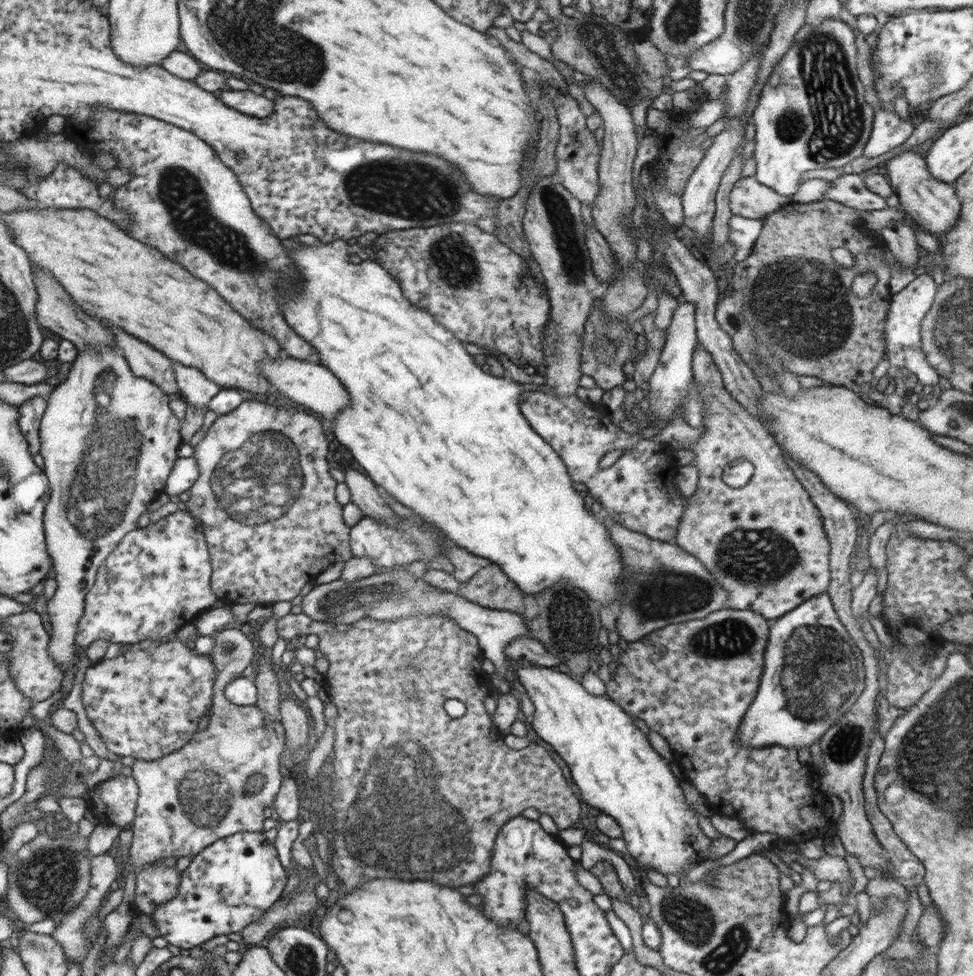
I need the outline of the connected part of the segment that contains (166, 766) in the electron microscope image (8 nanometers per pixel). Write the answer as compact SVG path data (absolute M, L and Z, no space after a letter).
M231 627L211 634L215 646L207 654L215 663L215 705L206 729L183 747L156 760L136 759L131 766L133 780L139 785L138 808L129 852L129 864L142 869L165 858L194 856L220 839L236 833L264 832L264 808L272 807L284 778L280 762L285 748L285 729L281 720L264 714L259 707L239 708L226 697L226 686L256 656L254 642L245 635L245 627Z

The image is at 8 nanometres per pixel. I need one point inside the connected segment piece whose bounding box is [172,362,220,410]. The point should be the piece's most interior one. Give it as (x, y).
(198, 390)

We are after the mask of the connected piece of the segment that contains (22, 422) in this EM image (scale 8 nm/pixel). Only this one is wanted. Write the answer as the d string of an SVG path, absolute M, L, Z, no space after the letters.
M36 396L16 406L20 413L19 427L27 439L32 454L38 453L41 447L39 428L47 405L47 399Z

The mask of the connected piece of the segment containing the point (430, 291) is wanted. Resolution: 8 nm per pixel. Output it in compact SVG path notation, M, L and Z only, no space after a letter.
M452 223L428 228L409 228L380 233L371 244L375 262L399 280L401 292L413 306L427 310L464 344L498 350L528 374L544 374L544 353L541 349L543 328L550 314L548 290L540 290L536 278L526 276L524 260L514 254L494 234L483 232L472 223Z

